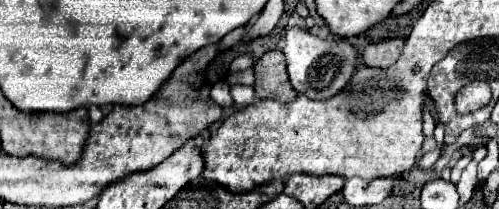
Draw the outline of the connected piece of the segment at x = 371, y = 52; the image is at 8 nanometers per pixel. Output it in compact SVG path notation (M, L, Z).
M388 38L378 44L368 44L362 50L362 62L366 66L388 68L400 58L404 44L406 44L406 38Z

